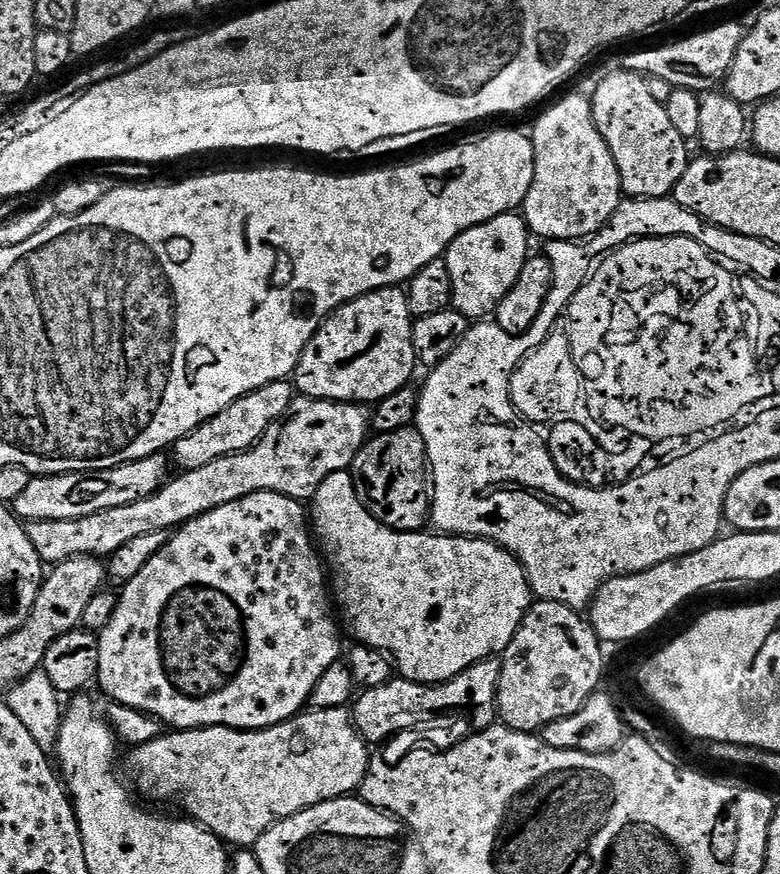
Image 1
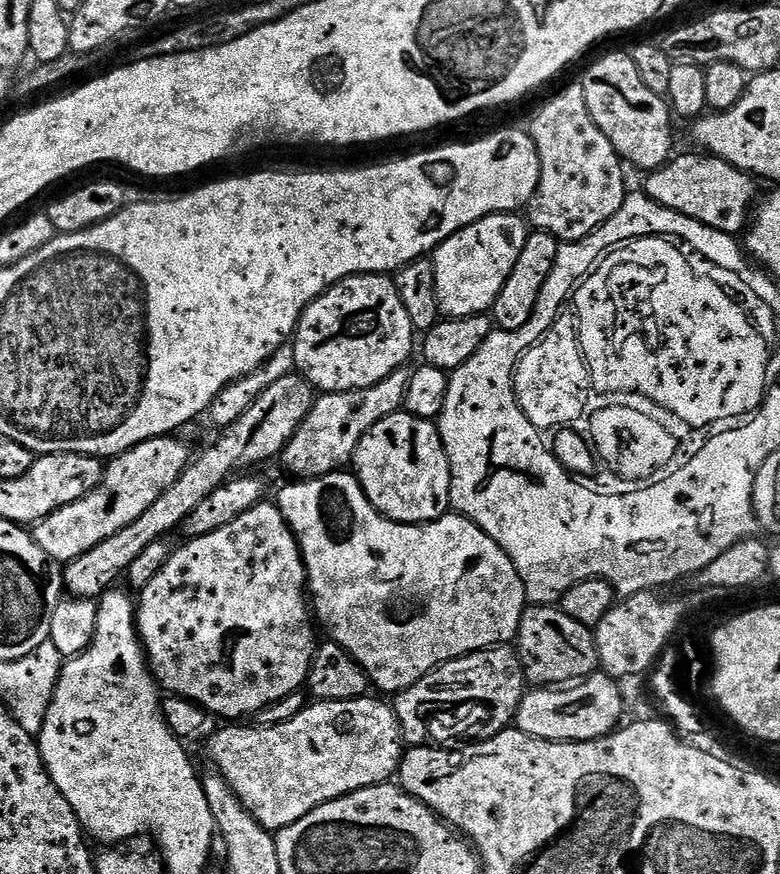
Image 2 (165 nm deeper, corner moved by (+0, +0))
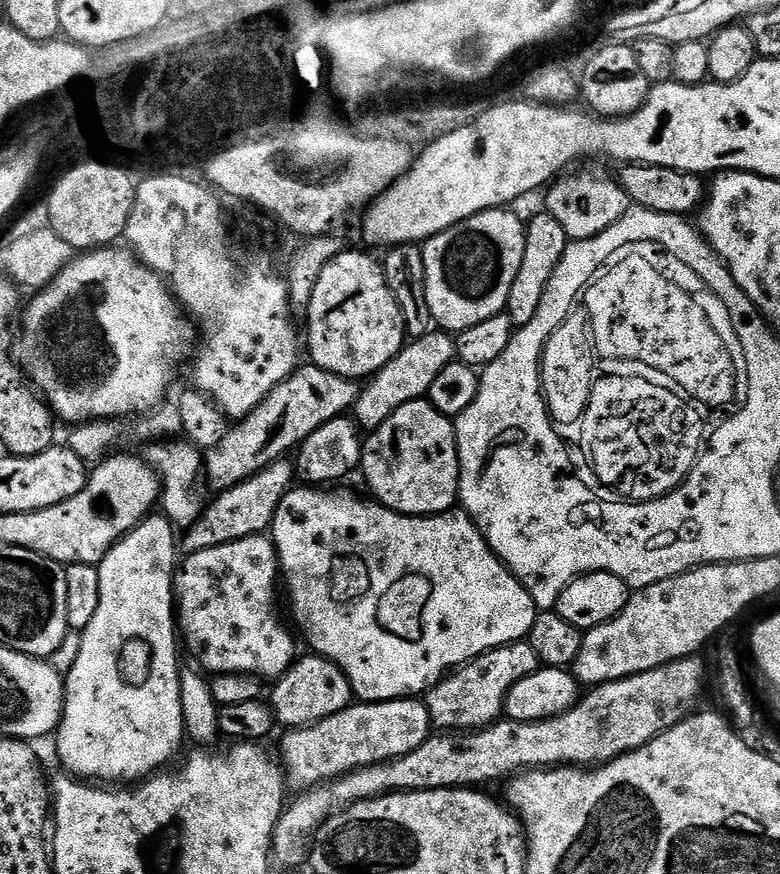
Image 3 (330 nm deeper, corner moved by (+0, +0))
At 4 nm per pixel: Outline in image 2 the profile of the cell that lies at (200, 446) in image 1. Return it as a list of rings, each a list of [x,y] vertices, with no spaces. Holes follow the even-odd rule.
[[[175,435],[159,436],[142,442],[130,451],[115,457],[104,469],[104,480],[98,487],[78,502],[62,506],[31,529],[32,537],[57,562],[67,562],[94,550],[98,542],[114,538],[126,526],[138,522],[174,482],[188,469],[194,452],[191,452]]]

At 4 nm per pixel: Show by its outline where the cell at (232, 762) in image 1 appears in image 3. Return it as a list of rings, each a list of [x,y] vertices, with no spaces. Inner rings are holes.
[[[420,698],[383,700],[377,704],[353,703],[352,707],[322,722],[283,733],[279,755],[287,787],[307,790],[359,768],[396,760],[410,754],[410,750],[418,750],[418,746],[428,740],[433,728],[428,705]]]

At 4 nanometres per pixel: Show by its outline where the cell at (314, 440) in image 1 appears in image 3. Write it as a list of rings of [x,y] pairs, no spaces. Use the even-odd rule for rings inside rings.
[[[443,330],[427,332],[417,340],[409,339],[398,355],[361,387],[354,405],[354,419],[357,425],[364,430],[377,428],[382,426],[382,422],[386,422],[386,418],[390,418],[390,414],[394,414],[394,410],[398,410],[398,406],[425,399],[439,371],[455,359],[455,339]]]

